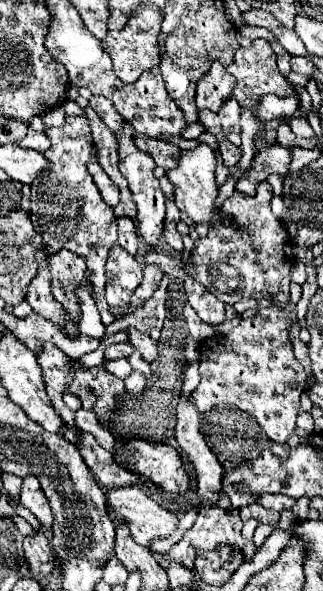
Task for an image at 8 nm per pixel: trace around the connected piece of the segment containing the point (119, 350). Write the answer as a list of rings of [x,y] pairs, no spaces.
[[[126,341],[126,343],[116,343],[116,345],[110,345],[104,353],[104,357],[108,359],[118,359],[118,357],[130,357],[134,353],[134,347]]]

